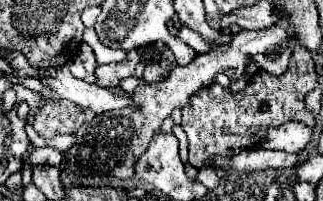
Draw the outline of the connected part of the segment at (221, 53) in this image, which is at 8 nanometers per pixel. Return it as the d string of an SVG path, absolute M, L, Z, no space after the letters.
M269 27L261 31L241 31L233 35L231 43L213 45L209 53L199 55L189 65L177 65L165 81L159 83L143 83L135 89L133 99L139 99L139 111L109 111L97 115L91 123L83 123L79 131L75 131L75 143L65 153L63 171L73 173L75 177L99 175L113 181L125 181L135 175L135 163L147 151L153 135L159 133L161 123L173 113L175 107L187 107L191 103L191 95L213 85L217 73L225 73L229 79L243 77L243 69L247 61L253 59L261 69L271 71L273 75L281 75L287 69L291 59L289 35L283 27Z

